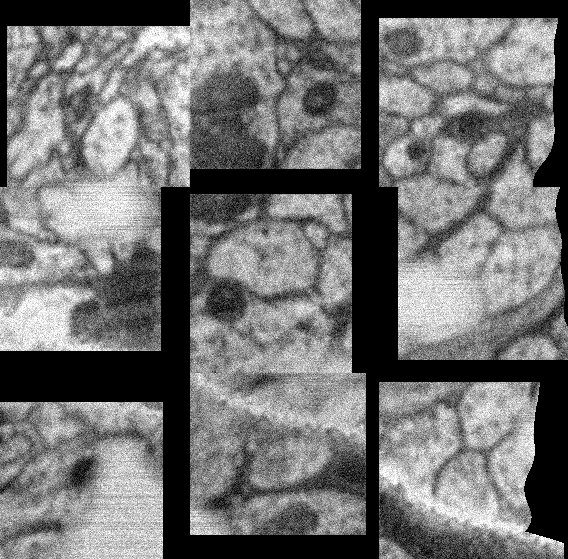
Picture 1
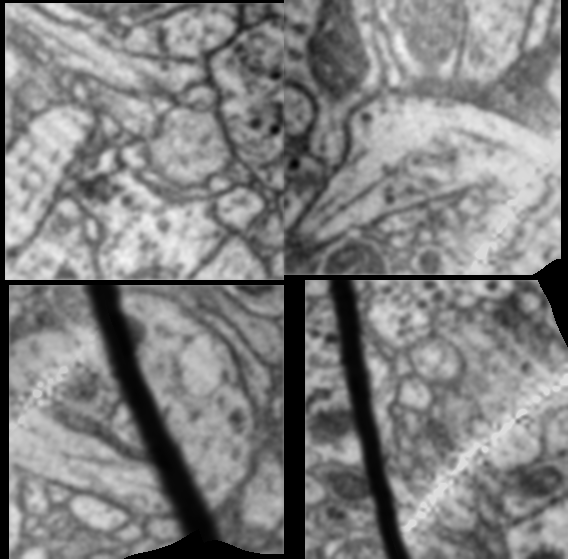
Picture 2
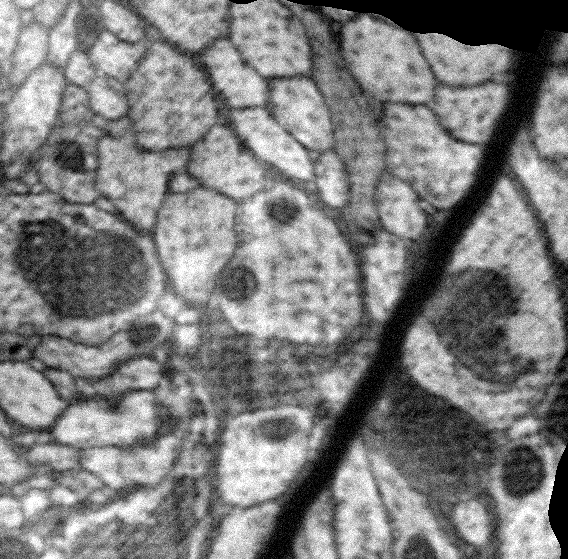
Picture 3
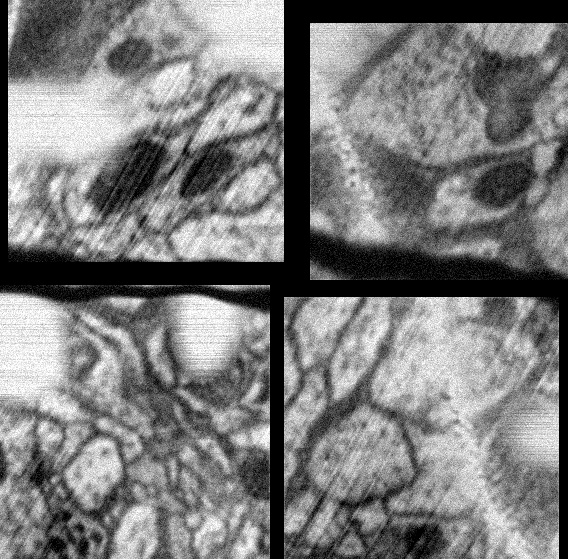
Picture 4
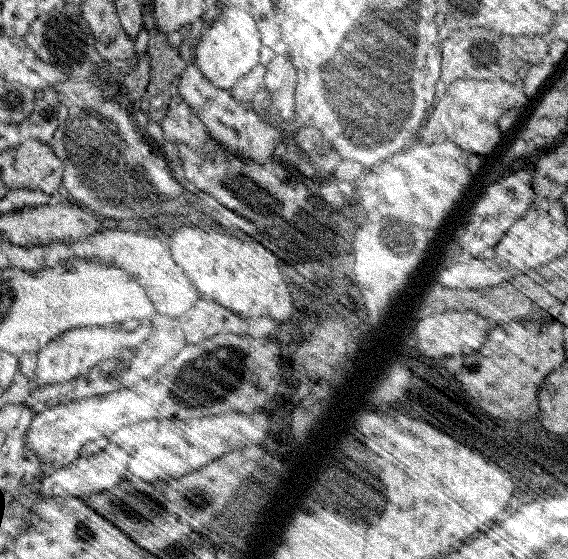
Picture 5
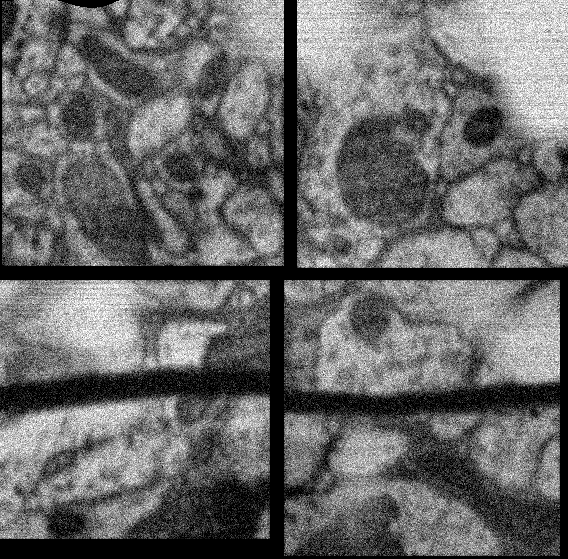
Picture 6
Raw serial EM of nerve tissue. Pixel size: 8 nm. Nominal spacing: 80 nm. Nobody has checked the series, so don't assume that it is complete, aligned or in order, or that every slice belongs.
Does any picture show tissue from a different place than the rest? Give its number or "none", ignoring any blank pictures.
2

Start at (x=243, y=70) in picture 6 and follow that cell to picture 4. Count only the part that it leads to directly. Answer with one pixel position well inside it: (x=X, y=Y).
(x=90, y=476)

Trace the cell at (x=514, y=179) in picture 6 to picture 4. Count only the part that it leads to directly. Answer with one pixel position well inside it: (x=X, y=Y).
(x=448, y=483)

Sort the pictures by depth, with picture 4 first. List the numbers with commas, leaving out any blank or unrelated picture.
4, 5, 3, 1, 6

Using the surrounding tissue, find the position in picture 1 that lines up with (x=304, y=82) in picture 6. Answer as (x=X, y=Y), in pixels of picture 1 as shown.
(x=161, y=108)

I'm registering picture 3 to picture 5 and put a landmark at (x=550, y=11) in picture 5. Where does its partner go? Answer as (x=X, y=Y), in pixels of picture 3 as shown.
(x=35, y=79)

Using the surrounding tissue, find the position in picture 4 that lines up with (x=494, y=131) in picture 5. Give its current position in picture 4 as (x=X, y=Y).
(x=414, y=459)

